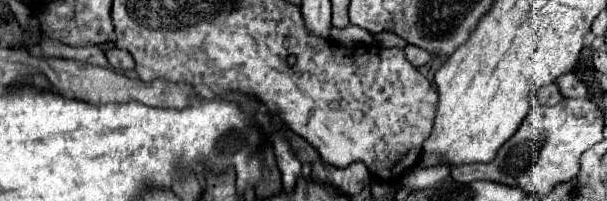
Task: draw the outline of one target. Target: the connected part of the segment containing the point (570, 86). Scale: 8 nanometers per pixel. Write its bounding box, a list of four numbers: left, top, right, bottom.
[554,73,588,99]

